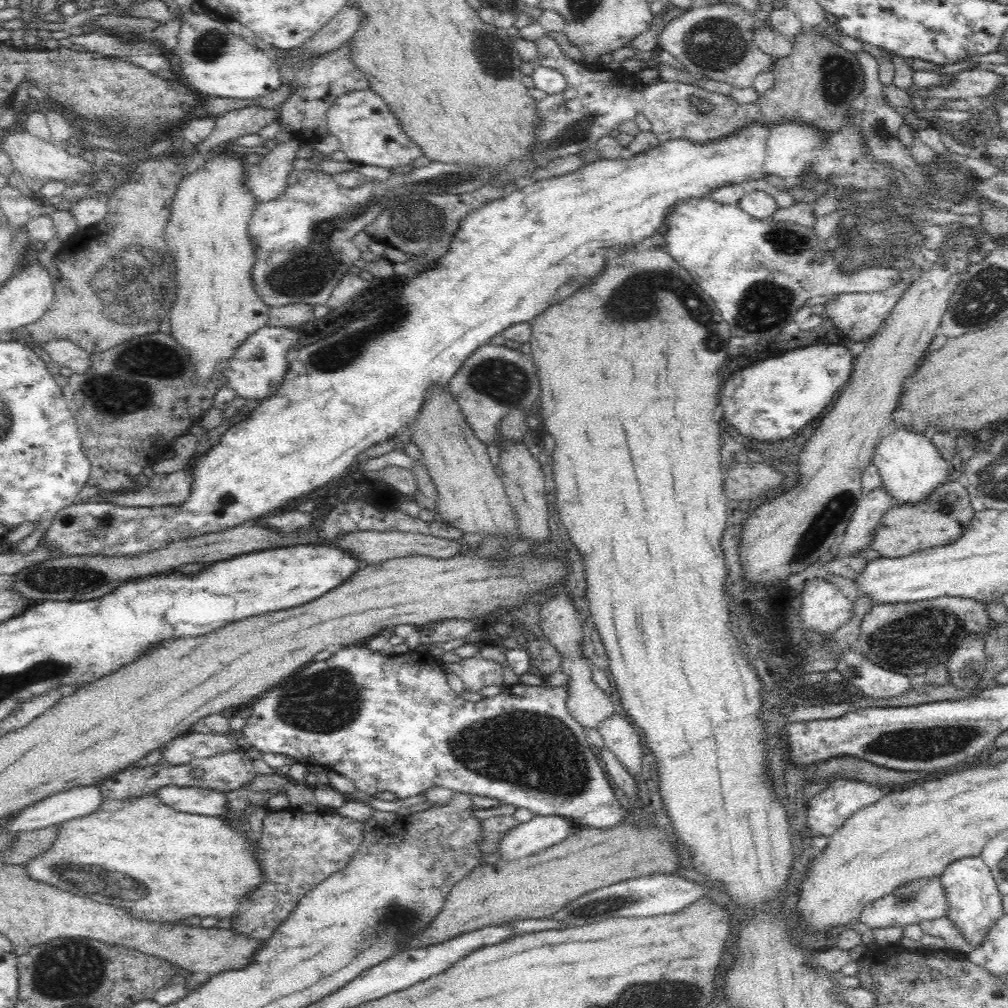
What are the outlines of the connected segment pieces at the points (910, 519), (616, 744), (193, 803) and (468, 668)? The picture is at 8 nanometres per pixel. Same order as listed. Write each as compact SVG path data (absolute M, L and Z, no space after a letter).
M947 480L936 486L920 503L896 504L890 508L879 522L869 549L878 552L880 557L898 558L936 546L945 546L962 537L974 514L964 482Z
M614 713L610 719L598 725L598 730L606 749L614 753L616 759L626 767L626 771L637 782L641 774L643 747L640 744L642 735L636 726L630 719Z
M168 784L160 788L154 796L166 806L188 814L203 814L227 819L226 796L213 789L178 787Z
M483 657L463 658L460 662L442 661L444 672L457 674L463 681L465 692L479 692L485 686L504 686L502 667L492 659Z

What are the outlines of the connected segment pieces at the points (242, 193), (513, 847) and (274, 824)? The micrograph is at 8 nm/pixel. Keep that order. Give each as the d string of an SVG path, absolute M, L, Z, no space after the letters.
M214 156L204 168L180 181L163 234L173 260L173 280L176 281L176 298L169 308L170 334L190 352L196 373L194 380L200 379L203 383L207 383L214 373L223 375L241 342L266 326L269 319L269 307L256 294L250 278L255 256L246 226L257 202L244 185L244 163L245 160L240 158Z
M534 815L528 822L519 822L504 832L496 848L498 860L516 860L554 846L573 831L573 826L573 822L563 816Z
M288 807L279 811L271 810L263 819L263 831L259 843L252 855L260 865L260 884L254 886L248 894L240 898L238 910L232 914L226 926L238 934L250 939L267 939L278 926L288 918L298 900L320 884L331 874L348 866L355 852L363 841L362 823L353 818L342 817L340 814L330 814L328 811L304 812L301 809Z

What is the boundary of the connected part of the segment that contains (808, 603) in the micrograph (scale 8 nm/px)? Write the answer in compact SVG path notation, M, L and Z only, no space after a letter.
M815 578L802 593L802 628L818 635L834 633L853 617L852 603L834 584Z

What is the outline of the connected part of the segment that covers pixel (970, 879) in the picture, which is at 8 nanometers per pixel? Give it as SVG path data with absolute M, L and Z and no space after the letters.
M964 856L946 866L940 877L949 902L947 917L956 923L962 936L972 946L978 946L996 918L1004 913L1000 905L1001 894L992 878L990 867L986 866L981 856Z

